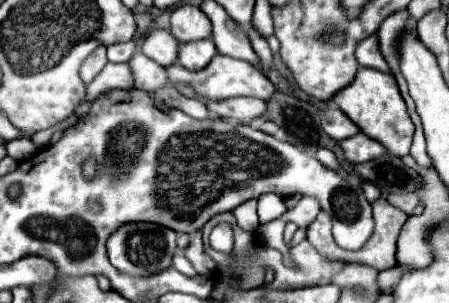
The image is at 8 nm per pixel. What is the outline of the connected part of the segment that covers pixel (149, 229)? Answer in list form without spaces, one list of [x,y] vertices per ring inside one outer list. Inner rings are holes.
[[[125,224],[119,230],[115,230],[107,242],[107,252],[111,264],[119,272],[127,272],[135,278],[149,278],[153,274],[159,274],[167,268],[171,268],[171,258],[175,254],[177,234],[169,228],[157,226],[157,224]]]

